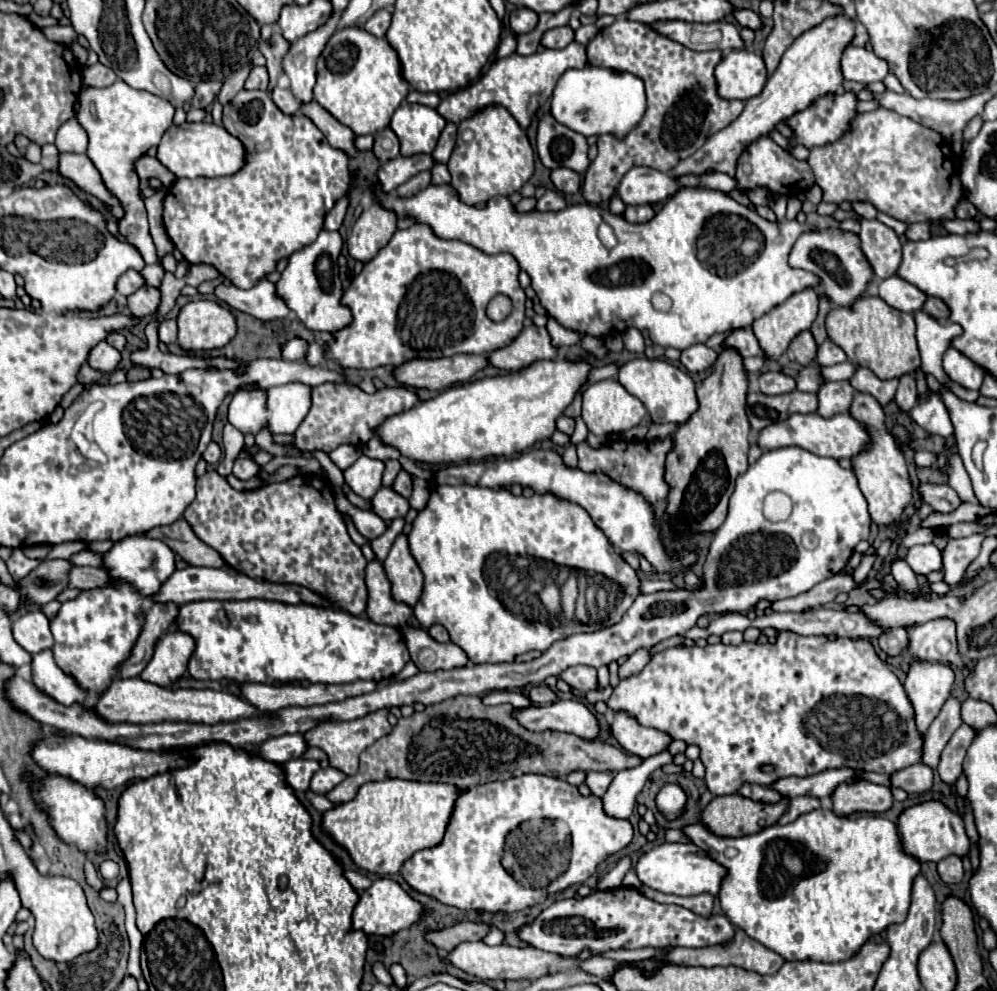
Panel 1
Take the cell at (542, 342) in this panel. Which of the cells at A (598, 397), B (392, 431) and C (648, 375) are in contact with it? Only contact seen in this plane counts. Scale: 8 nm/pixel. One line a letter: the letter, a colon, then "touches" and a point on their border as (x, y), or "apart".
A: apart
B: touches (531, 363)
C: apart

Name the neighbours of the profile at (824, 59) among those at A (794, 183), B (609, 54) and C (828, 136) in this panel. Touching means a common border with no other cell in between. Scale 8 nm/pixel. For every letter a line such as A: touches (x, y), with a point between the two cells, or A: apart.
A: touches (744, 149)
B: touches (709, 137)
C: touches (812, 102)

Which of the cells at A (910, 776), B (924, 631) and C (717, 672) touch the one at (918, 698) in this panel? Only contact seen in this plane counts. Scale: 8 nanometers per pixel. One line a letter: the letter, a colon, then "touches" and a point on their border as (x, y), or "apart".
A: apart
B: touches (919, 660)
C: touches (913, 711)

